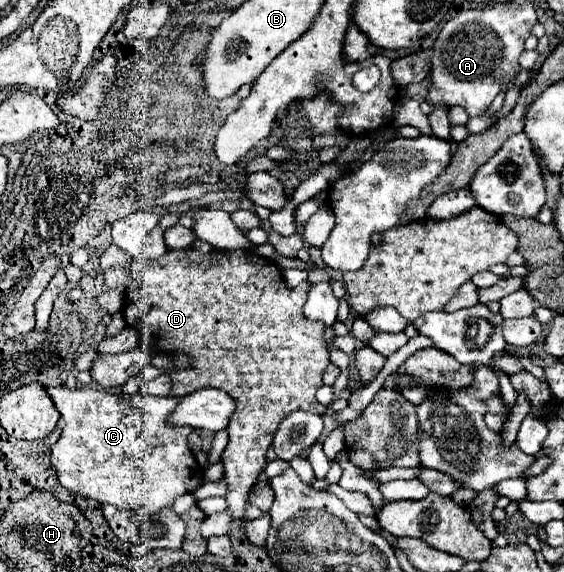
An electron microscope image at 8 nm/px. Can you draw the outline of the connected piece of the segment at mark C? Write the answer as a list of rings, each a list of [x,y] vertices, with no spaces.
[[[66,385],[46,387],[46,393],[54,401],[54,407],[64,421],[62,437],[52,447],[52,465],[58,471],[58,481],[70,493],[78,493],[100,503],[110,503],[118,509],[132,509],[144,515],[154,515],[156,511],[170,507],[178,495],[194,493],[196,487],[200,487],[202,467],[194,459],[186,441],[192,429],[172,427],[166,423],[180,397],[148,397],[142,393],[120,395],[92,387],[70,389]]]

